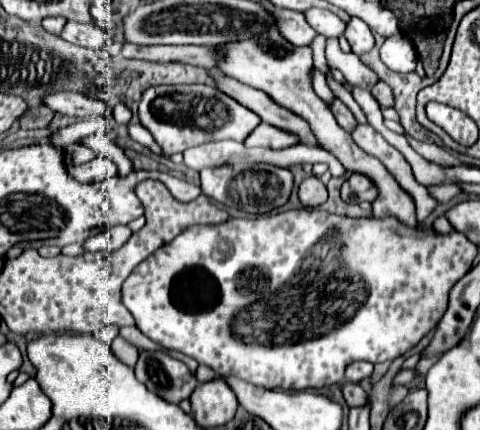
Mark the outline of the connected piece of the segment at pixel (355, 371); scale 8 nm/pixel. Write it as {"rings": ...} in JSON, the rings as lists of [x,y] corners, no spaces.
{"rings":[[[355,361],[355,363],[351,363],[351,365],[347,367],[345,379],[347,379],[349,383],[359,383],[359,381],[363,381],[365,377],[369,377],[371,373],[373,373],[373,365],[371,365],[371,363]]]}

